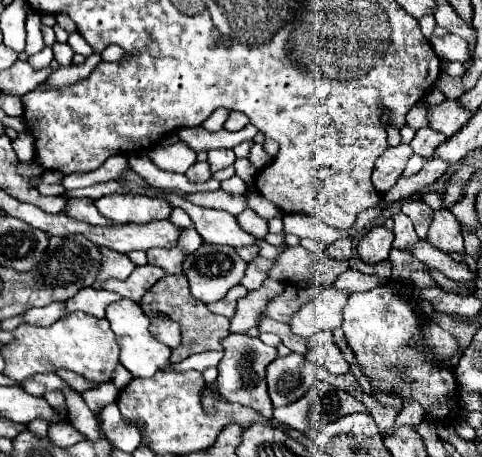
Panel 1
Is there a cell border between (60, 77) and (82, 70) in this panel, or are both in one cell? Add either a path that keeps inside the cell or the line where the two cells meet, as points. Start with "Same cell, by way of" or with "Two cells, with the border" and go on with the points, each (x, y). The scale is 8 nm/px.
Same cell, by way of (71, 75)

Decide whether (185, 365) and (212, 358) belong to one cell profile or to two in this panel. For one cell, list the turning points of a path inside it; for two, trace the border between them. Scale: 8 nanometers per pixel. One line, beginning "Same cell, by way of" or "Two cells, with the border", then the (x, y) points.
Same cell, by way of (198, 362)

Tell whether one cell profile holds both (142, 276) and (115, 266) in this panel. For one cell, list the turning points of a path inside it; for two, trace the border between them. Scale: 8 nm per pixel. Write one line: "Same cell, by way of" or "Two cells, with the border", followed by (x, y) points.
Two cells, with the border (103, 288), (102, 284), (106, 283), (106, 280), (110, 278), (126, 280), (136, 269), (136, 266)

